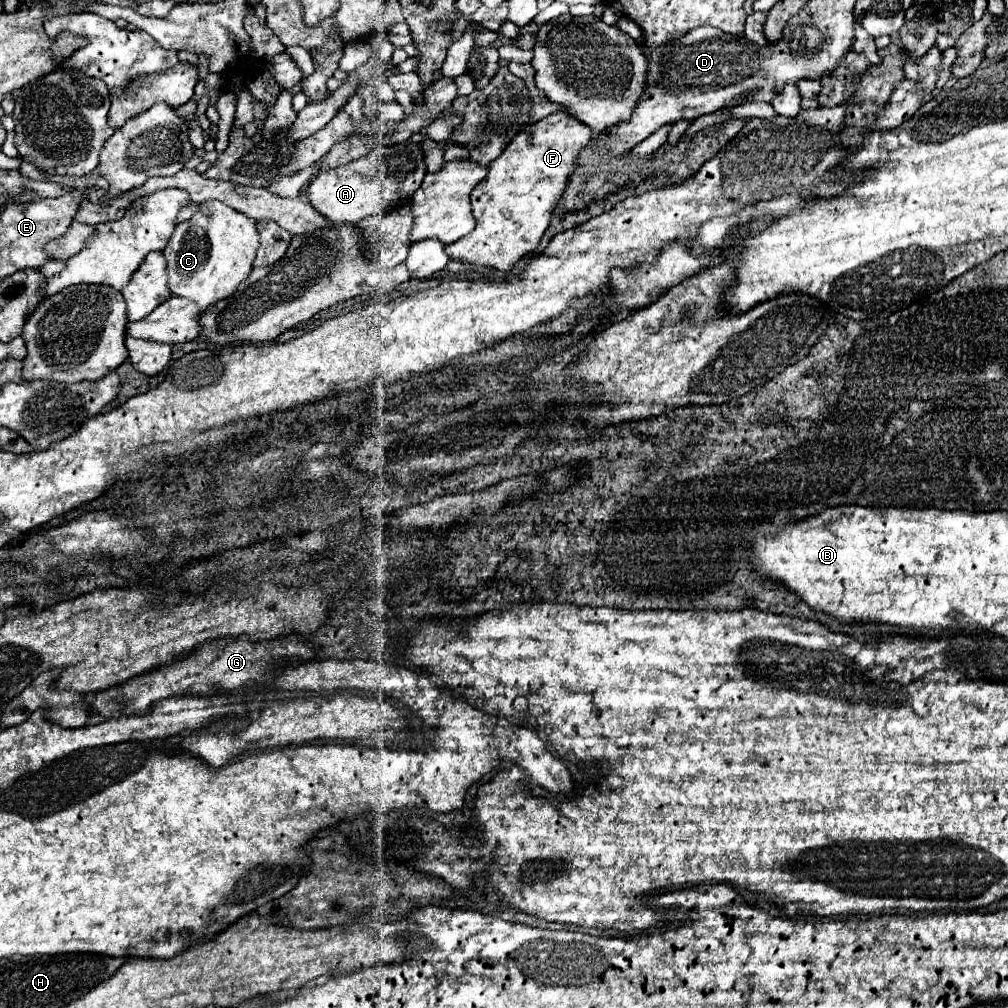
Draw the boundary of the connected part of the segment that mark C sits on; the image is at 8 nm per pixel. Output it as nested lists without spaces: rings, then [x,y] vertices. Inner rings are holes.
[[[204,201],[190,221],[178,223],[166,249],[170,289],[178,297],[188,297],[206,311],[208,305],[232,295],[252,269],[258,249],[256,223],[222,201]]]

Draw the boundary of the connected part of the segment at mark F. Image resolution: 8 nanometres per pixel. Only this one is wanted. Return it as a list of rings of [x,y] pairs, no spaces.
[[[560,109],[558,113],[554,113],[542,121],[536,121],[534,125],[528,125],[524,131],[520,131],[506,145],[502,155],[492,161],[492,165],[488,167],[486,179],[472,191],[470,197],[472,197],[472,213],[476,217],[476,229],[472,233],[468,233],[466,237],[458,239],[456,243],[446,245],[448,257],[508,271],[508,269],[512,269],[512,265],[516,261],[530,255],[536,249],[536,245],[540,243],[544,231],[548,229],[552,213],[568,187],[568,179],[570,179],[572,171],[578,167],[576,159],[578,159],[580,151],[590,141],[592,141],[592,131],[586,125],[582,125],[582,121],[570,117],[570,113],[566,113],[564,109]]]

